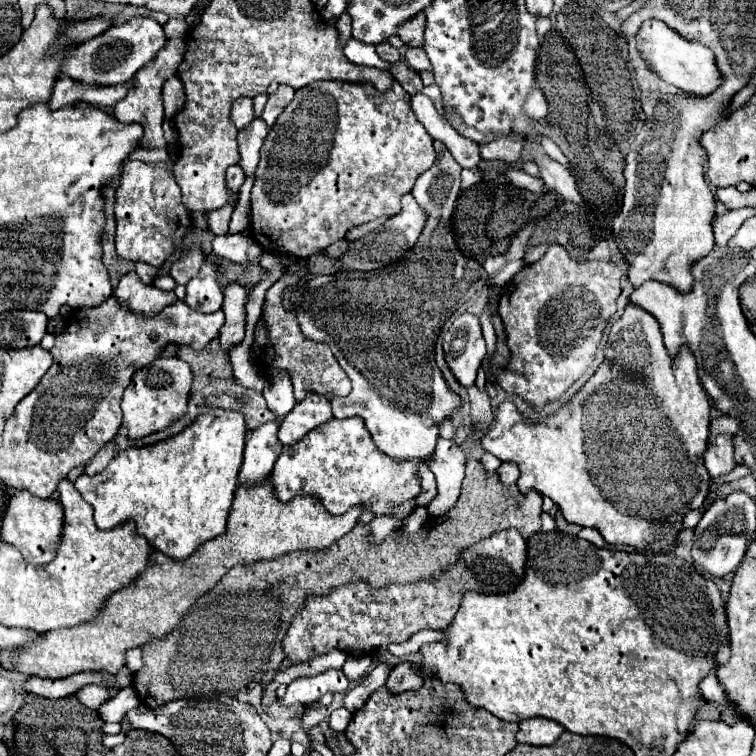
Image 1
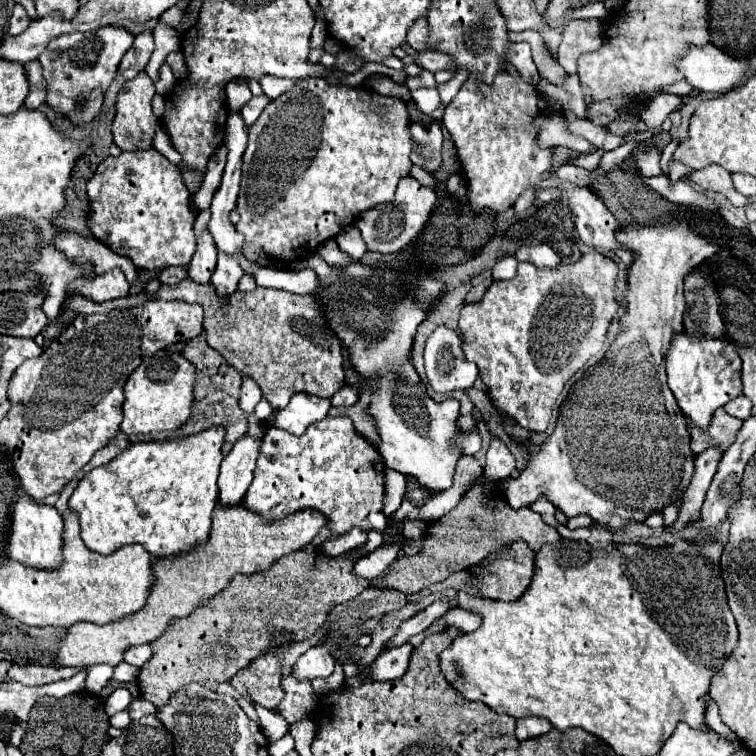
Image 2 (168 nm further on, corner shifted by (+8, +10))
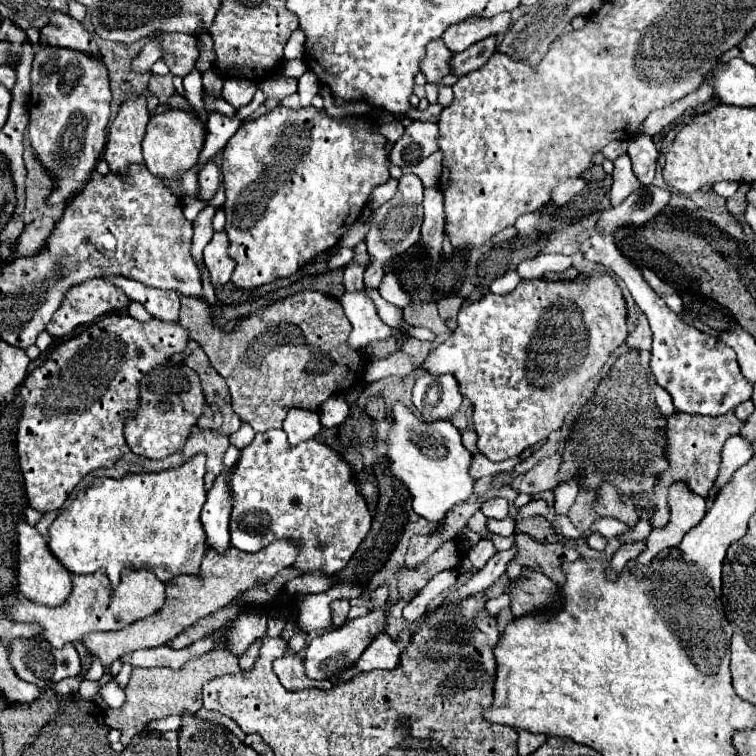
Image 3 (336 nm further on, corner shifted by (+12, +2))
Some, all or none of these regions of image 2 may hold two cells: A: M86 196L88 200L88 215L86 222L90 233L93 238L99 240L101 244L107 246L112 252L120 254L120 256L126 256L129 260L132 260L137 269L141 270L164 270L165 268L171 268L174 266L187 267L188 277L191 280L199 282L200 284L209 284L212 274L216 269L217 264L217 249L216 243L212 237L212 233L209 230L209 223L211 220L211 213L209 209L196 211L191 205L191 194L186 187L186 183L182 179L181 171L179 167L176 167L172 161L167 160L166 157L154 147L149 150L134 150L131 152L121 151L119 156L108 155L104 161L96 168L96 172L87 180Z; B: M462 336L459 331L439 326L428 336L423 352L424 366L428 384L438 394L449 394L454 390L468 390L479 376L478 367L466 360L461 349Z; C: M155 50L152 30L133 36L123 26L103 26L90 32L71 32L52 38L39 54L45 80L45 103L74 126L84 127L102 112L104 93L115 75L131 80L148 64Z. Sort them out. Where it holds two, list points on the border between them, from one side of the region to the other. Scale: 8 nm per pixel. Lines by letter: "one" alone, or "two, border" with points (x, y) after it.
A: two, border (197, 211), (192, 226), (194, 250), (189, 264), (186, 266)
B: one
C: two, border (135, 37), (121, 57), (116, 71), (117, 74)

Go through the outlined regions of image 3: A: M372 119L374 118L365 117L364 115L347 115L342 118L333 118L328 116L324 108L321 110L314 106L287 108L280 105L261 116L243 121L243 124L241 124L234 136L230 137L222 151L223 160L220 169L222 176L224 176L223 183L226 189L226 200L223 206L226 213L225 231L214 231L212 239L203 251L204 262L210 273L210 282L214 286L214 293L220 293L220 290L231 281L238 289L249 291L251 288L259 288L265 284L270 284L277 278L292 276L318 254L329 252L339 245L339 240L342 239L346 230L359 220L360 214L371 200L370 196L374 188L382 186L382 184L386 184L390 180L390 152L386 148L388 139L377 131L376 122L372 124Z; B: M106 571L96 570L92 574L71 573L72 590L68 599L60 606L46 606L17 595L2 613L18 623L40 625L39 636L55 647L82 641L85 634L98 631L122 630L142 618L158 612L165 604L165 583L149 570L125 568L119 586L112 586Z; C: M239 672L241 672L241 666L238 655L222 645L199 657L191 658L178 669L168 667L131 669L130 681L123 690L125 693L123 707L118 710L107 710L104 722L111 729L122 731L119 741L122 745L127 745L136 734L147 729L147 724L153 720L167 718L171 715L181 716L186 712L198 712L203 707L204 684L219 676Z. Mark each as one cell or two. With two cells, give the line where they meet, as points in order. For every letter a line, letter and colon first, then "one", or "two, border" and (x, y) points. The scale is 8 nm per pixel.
A: two, border (225, 231), (228, 239), (227, 255), (235, 264), (231, 280)
B: one
C: one

